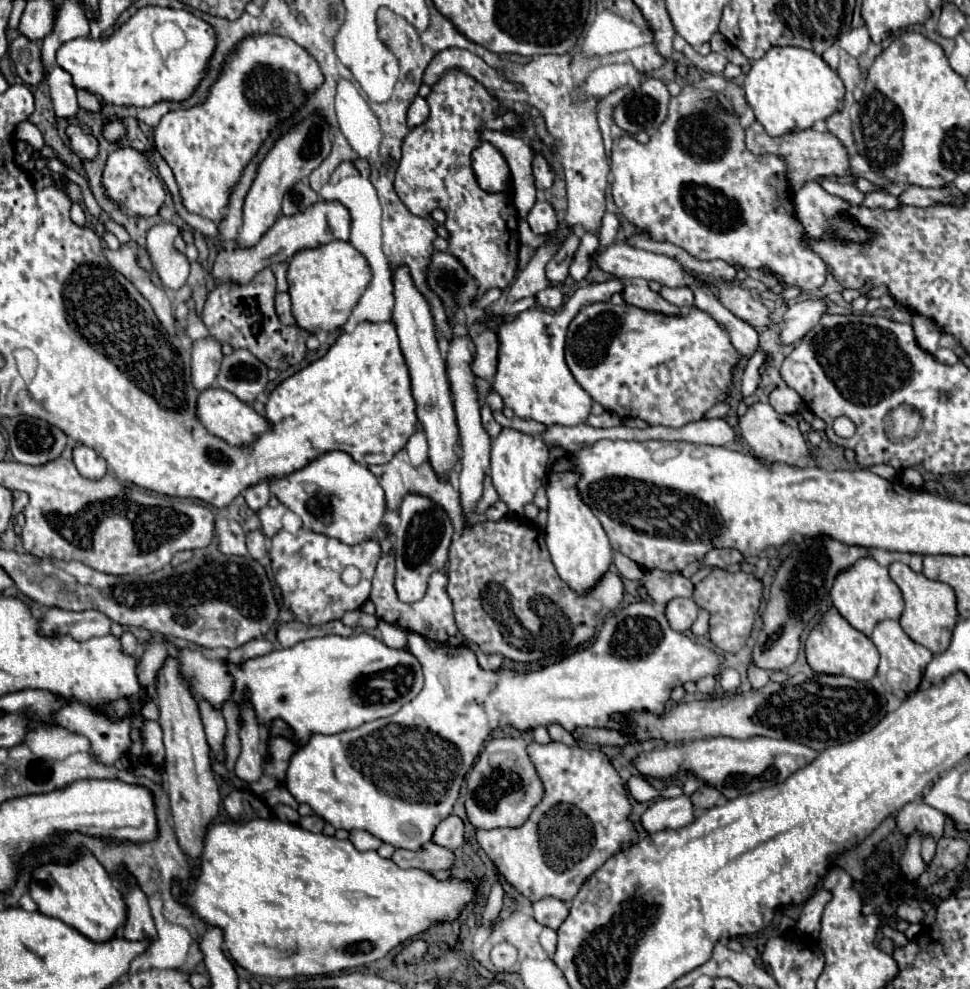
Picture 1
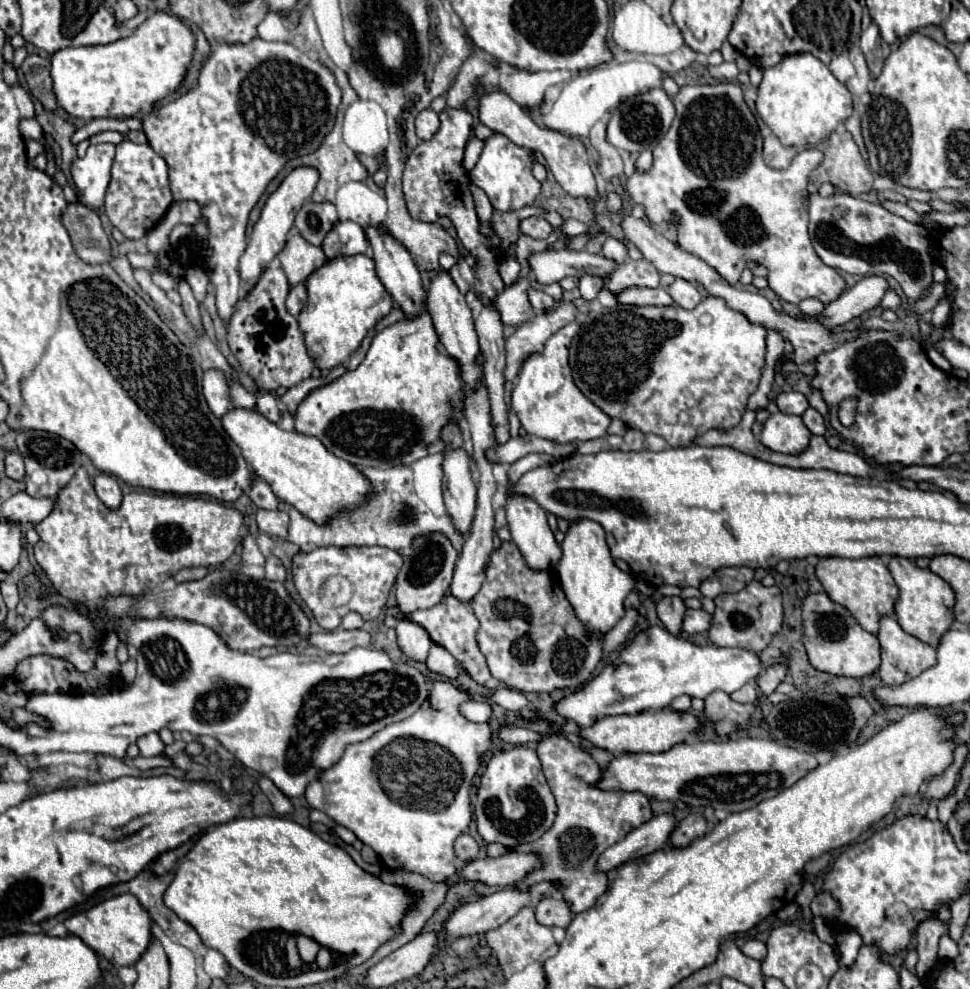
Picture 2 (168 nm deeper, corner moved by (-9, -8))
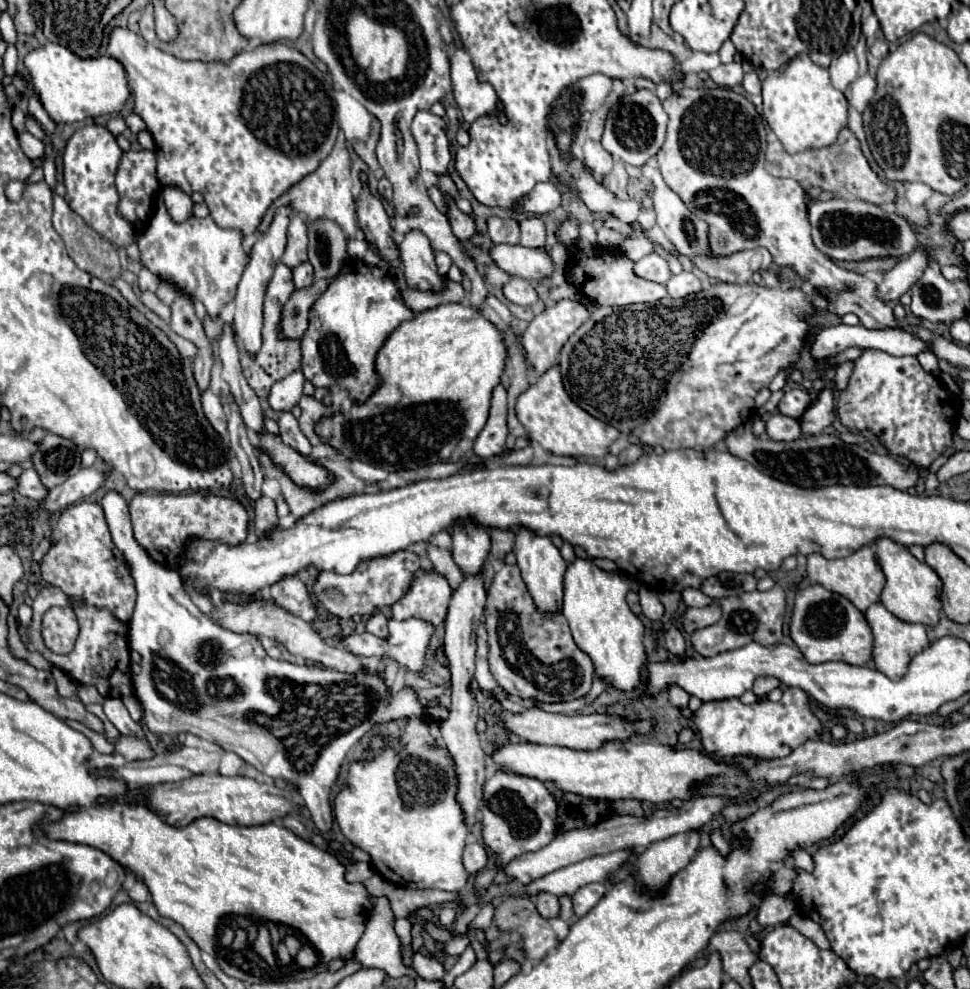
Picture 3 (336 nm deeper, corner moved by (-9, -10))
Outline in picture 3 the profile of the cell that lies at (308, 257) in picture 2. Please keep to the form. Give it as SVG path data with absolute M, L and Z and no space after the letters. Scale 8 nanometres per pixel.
M292 215L286 237L288 237L288 241L286 241L286 251L282 255L282 263L288 265L288 267L296 267L296 265L300 265L302 261L308 259L308 255L306 255L308 223L304 219L300 219L298 215Z

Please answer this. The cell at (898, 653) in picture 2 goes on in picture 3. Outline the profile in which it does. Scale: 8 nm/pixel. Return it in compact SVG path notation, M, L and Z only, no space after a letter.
M872 603L872 607L868 607L864 611L864 617L872 629L872 635L874 635L872 659L876 663L876 669L880 669L890 679L900 679L906 673L912 657L916 657L918 653L922 653L930 645L928 637L926 637L926 627L918 625L918 623L900 621L882 603Z

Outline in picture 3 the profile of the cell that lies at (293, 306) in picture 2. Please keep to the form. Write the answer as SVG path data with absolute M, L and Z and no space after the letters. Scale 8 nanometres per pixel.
M310 261L300 263L300 267L294 267L294 285L300 287L308 287L314 281L314 273L312 273L312 265Z

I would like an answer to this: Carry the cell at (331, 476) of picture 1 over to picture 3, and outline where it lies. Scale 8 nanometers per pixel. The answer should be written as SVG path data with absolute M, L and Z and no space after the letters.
M262 433L258 449L264 449L272 457L272 461L290 475L290 479L296 485L306 485L312 489L324 489L332 481L330 473L324 467L312 463L308 457L302 457L292 447L284 445L280 441L280 437L274 437L270 433Z

